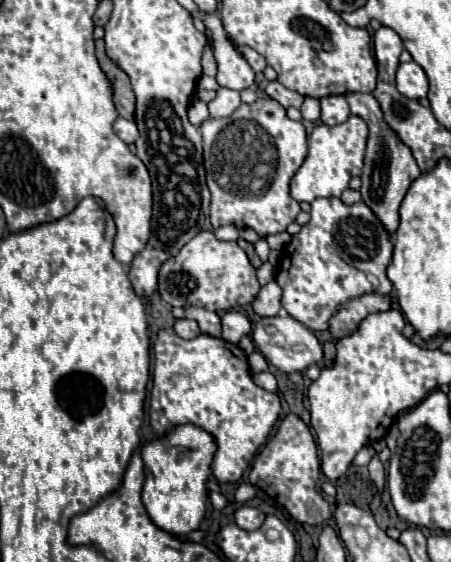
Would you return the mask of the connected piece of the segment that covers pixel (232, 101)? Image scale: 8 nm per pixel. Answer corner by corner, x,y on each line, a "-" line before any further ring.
219,88
217,90
217,96
209,102
209,114
213,118
223,118
223,116
229,116
231,112
235,112
241,104
241,98
239,98
239,92
237,90
231,90
231,88

